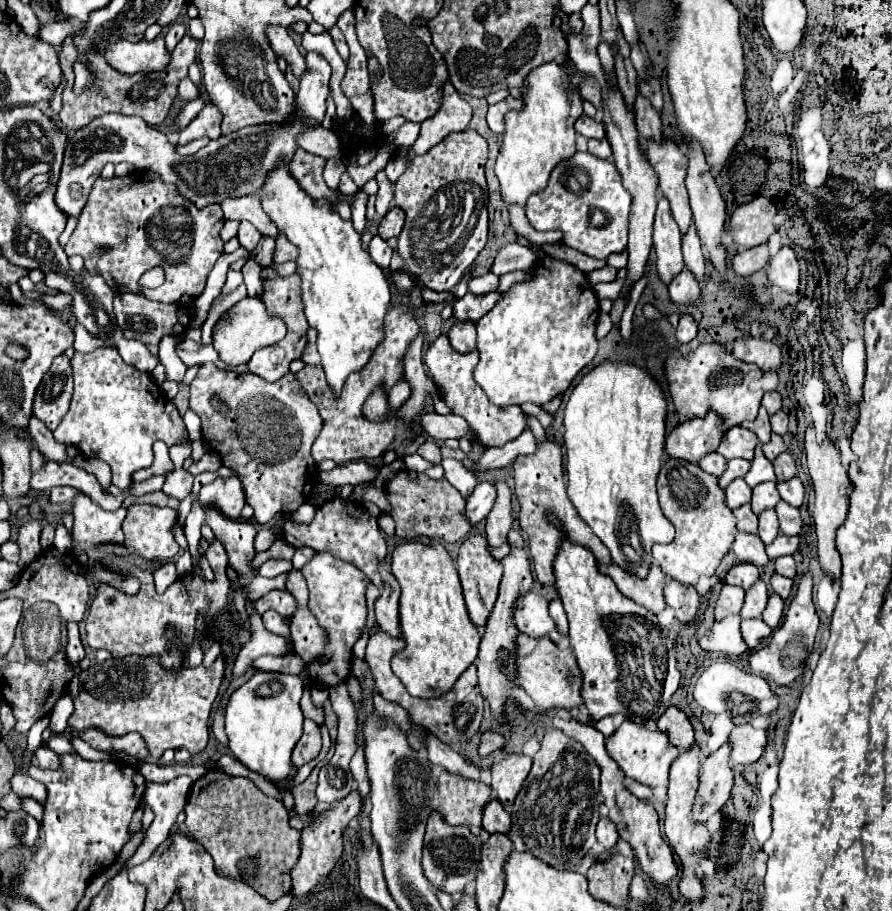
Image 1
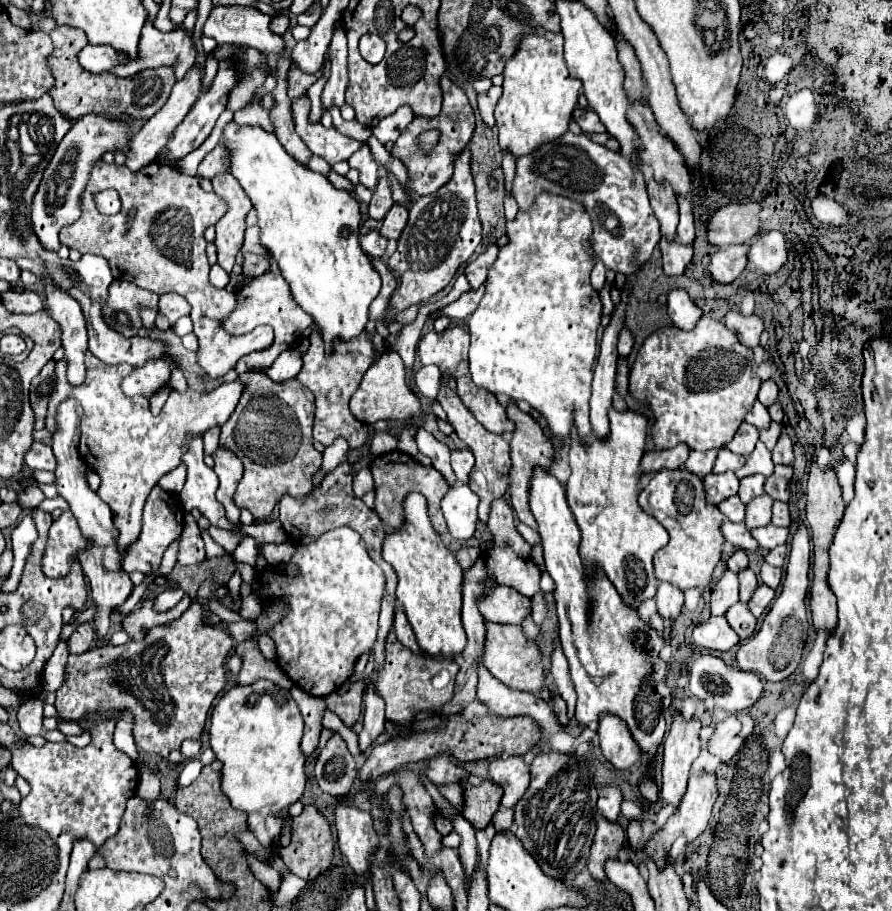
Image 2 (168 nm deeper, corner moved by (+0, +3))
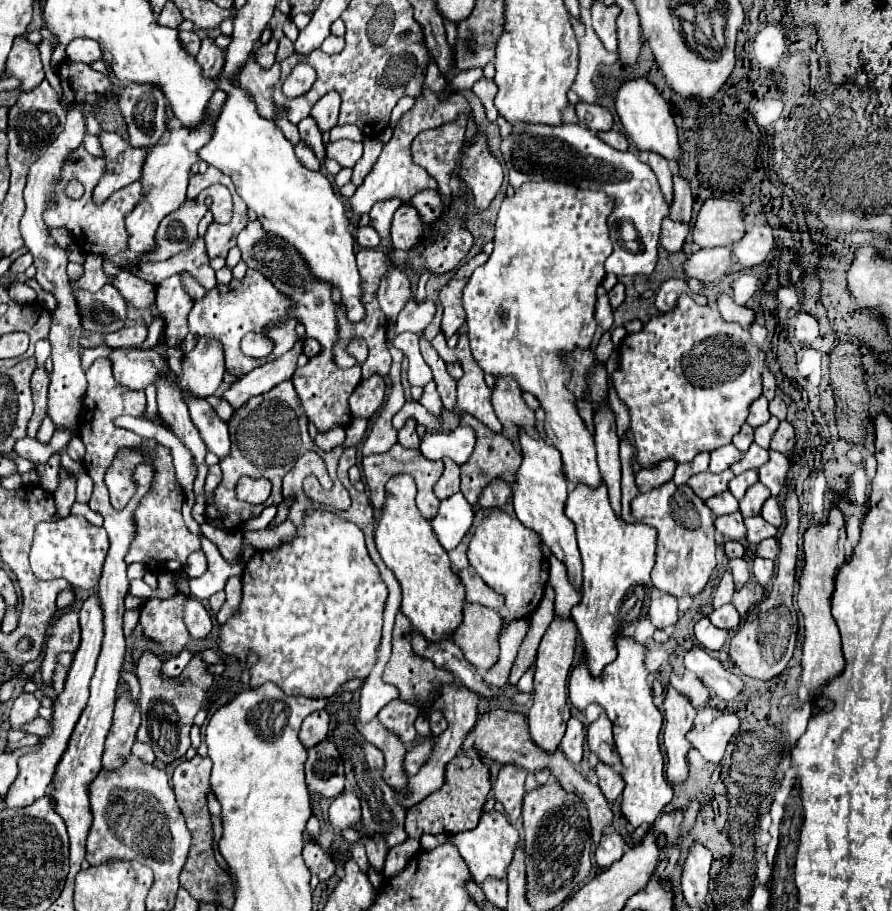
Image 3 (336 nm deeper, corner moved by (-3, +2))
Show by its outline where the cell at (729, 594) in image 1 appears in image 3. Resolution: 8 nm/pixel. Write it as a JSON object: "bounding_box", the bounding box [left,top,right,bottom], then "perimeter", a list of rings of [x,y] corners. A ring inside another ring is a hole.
{"bounding_box":[714,570,736,608],"perimeter":[[[726,570],[724,576],[722,576],[722,580],[720,580],[720,586],[718,586],[716,594],[714,594],[714,608],[730,604],[734,592],[736,592],[736,588],[734,588],[734,580],[732,580],[732,572]]]}

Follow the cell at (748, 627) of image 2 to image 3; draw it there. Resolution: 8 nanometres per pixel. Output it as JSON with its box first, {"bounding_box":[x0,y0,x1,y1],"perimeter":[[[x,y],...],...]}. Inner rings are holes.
{"bounding_box":[710,604,742,630],"perimeter":[[[728,604],[728,606],[722,606],[722,608],[714,610],[710,614],[710,620],[714,622],[714,626],[718,626],[722,630],[736,630],[742,622],[742,616],[738,614],[738,610],[732,604]]]}

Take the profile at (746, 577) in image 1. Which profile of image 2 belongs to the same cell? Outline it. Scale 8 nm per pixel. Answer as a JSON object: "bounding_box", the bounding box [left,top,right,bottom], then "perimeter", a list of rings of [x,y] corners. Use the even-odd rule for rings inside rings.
{"bounding_box":[727,549,747,573],"perimeter":[[[737,549],[729,559],[727,559],[727,567],[733,571],[733,573],[739,573],[741,569],[745,569],[747,567],[747,555],[745,555],[745,551],[741,551],[741,549]]]}

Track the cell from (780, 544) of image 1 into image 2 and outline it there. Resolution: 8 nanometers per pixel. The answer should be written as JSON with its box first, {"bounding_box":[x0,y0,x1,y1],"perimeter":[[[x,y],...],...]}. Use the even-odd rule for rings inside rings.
{"bounding_box":[751,525,789,549],"perimeter":[[[767,525],[767,527],[757,527],[757,529],[751,529],[751,535],[757,539],[757,543],[759,543],[763,549],[773,549],[775,545],[787,543],[789,529],[775,527],[775,525]]]}

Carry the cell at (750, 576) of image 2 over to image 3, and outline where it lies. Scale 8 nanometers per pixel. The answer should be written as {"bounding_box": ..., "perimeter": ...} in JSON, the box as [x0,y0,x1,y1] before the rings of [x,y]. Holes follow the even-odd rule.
{"bounding_box":[730,558,750,590],"perimeter":[[[736,558],[736,560],[730,560],[730,568],[732,568],[732,576],[734,576],[736,590],[740,590],[740,588],[750,580],[748,564],[746,564],[742,558]]]}

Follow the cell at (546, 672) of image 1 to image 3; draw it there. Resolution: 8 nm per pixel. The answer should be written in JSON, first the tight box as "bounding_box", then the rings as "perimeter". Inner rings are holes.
{"bounding_box":[454,604,504,670],"perimeter":[[[466,604],[464,620],[454,634],[454,642],[460,646],[472,666],[490,670],[498,662],[498,640],[502,636],[502,630],[504,622],[500,620],[500,614],[484,606]]]}

